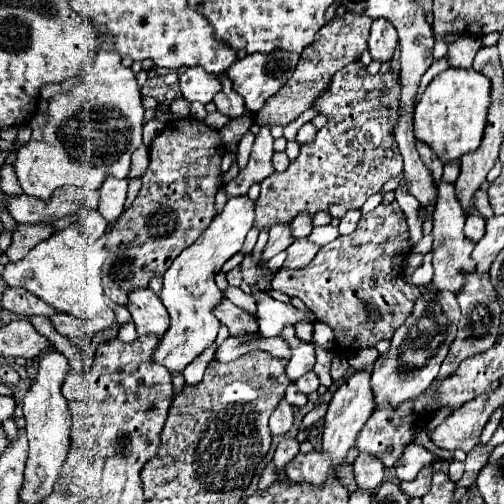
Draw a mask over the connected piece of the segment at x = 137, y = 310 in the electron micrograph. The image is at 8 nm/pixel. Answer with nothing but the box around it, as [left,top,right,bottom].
[128,287,170,337]

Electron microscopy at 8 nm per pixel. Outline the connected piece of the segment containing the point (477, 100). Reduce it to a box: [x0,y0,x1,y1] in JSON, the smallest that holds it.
[414,69,492,163]

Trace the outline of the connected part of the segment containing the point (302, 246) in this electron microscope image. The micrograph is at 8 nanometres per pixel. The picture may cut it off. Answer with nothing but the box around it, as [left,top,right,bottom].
[284,239,320,269]

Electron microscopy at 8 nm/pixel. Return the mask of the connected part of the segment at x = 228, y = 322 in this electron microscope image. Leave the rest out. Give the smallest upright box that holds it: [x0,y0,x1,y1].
[214,297,258,337]

